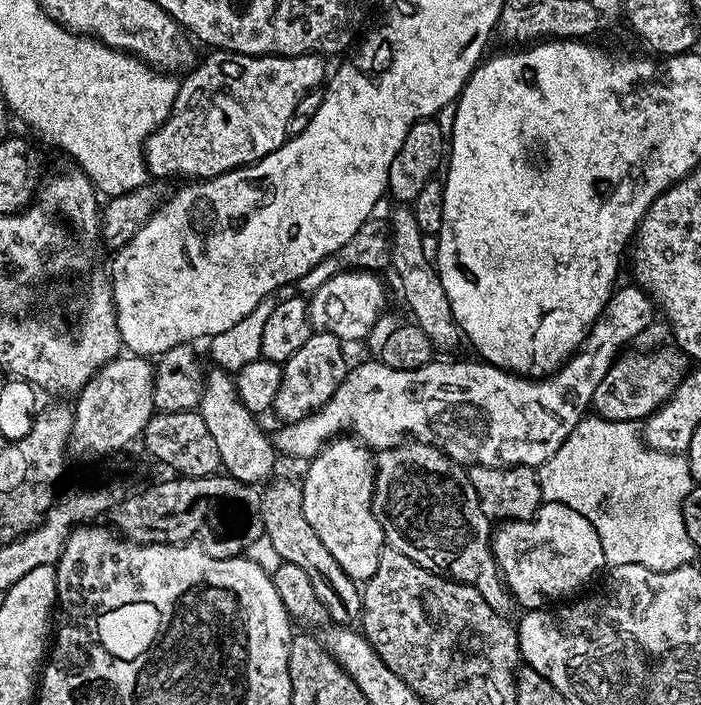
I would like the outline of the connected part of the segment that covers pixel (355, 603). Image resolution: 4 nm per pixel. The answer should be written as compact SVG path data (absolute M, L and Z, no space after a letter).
M273 479L264 489L265 492L258 496L258 511L260 513L260 526L263 535L268 536L274 551L280 555L279 559L286 564L293 564L306 570L322 606L326 606L328 619L336 626L352 626L361 619L364 602L361 589L357 581L351 580L338 566L334 554L326 550L322 538L314 534L310 522L306 522L306 513L302 510L302 490L297 481Z

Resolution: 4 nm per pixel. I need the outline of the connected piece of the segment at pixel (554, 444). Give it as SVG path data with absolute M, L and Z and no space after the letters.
M620 286L613 291L602 314L592 324L588 337L580 345L580 350L561 368L543 378L529 378L508 372L476 358L452 360L449 364L433 362L418 370L394 370L380 363L379 359L368 358L365 364L360 364L357 368L355 365L349 371L338 390L334 390L330 402L326 402L306 418L276 429L275 449L281 457L293 456L296 460L307 462L341 433L355 434L372 450L393 447L397 442L403 441L400 439L404 435L408 435L417 436L417 441L431 444L433 448L441 448L457 464L539 469L541 464L545 464L560 449L574 426L578 426L578 422L591 409L594 390L598 390L602 378L606 378L606 370L610 370L620 359L627 349L624 347L629 347L638 334L654 321L658 308L652 297L639 286L631 287Z

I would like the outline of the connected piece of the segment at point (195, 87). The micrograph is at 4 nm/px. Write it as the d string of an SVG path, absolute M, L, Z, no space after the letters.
M212 50L207 54L209 56L200 65L197 63L187 73L189 76L185 80L183 78L179 81L177 97L174 98L172 112L169 114L168 119L165 120L163 126L148 135L148 141L144 144L143 149L144 165L148 168L149 177L168 178L164 176L188 176L184 178L207 178L210 176L221 176L223 172L228 172L231 168L243 168L246 164L254 164L257 160L266 158L266 154L278 150L283 146L284 141L289 139L286 122L290 122L290 114L294 114L294 106L298 106L298 102L302 102L302 98L307 92L317 91L326 80L326 72L324 76L324 64L319 60L321 57L316 54L306 56L247 56L241 52L225 52L223 50Z

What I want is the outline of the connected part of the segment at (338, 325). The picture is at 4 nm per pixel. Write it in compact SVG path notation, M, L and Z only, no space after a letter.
M343 270L323 283L308 300L308 317L313 329L329 332L342 342L363 341L375 320L385 311L384 284L375 271Z

